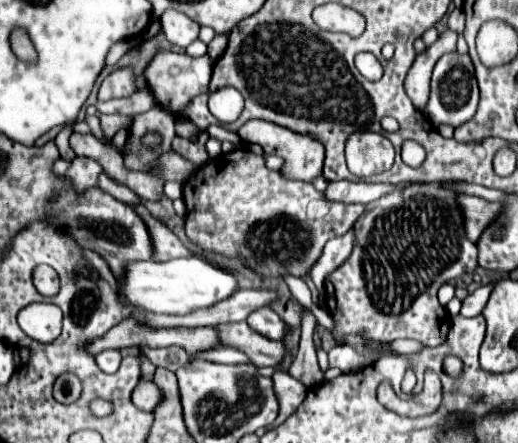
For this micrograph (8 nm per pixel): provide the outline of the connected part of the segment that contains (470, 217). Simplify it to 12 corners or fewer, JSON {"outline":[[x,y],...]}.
{"outline":[[458,195],[466,237],[472,243],[502,205]]}

